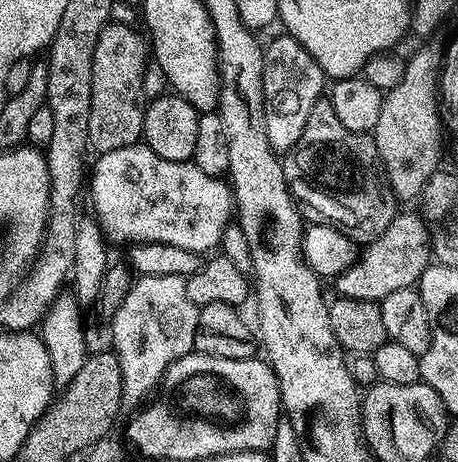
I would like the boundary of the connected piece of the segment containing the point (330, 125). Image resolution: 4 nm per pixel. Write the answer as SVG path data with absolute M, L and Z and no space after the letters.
M325 96L311 108L303 136L284 154L281 164L294 199L302 207L310 206L322 214L326 223L344 230L357 244L368 244L383 236L395 213L394 203L383 189L378 166L377 142L372 133L356 134L343 128Z

